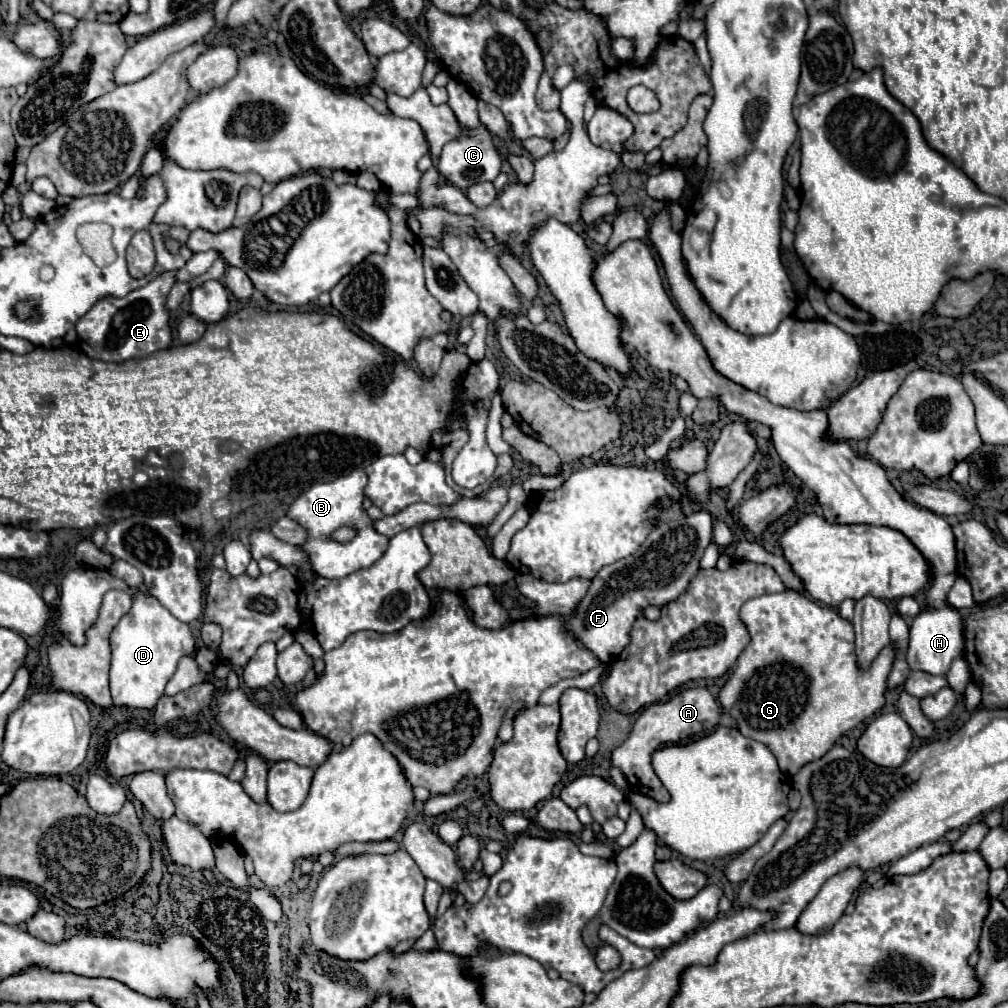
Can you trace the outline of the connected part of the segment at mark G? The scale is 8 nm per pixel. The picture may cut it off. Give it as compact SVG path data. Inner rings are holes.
M784 590L748 600L740 608L740 620L752 640L740 654L732 676L722 686L718 702L722 710L734 718L740 734L766 744L774 752L778 766L786 776L794 776L808 762L822 758L844 732L856 728L864 718L870 718L878 708L882 708L894 650L884 648L868 670L860 670L856 666L852 624L846 622L838 610L822 606L800 592ZM802 696L804 704L802 710L798 710Z

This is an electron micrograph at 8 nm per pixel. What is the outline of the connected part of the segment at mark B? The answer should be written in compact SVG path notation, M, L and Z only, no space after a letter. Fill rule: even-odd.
M352 470L350 474L338 476L332 482L318 482L310 486L288 506L288 516L294 522L300 522L300 526L304 526L308 532L308 538L300 548L308 556L308 564L314 570L314 574L322 578L344 578L360 568L372 566L388 548L388 538L376 532L374 520L362 506L366 484L368 484L366 472ZM342 526L348 526L356 532L356 536L350 542L332 540L332 532L336 532Z

